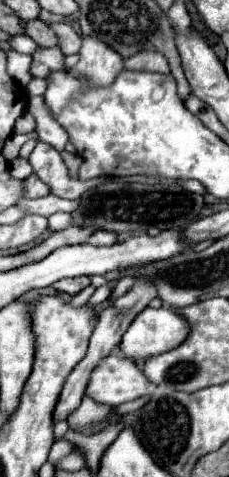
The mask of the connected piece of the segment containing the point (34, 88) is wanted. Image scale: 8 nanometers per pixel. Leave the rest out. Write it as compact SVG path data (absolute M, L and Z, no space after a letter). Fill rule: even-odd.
M32 78L26 86L26 92L30 96L42 96L46 92L46 80L44 78Z

